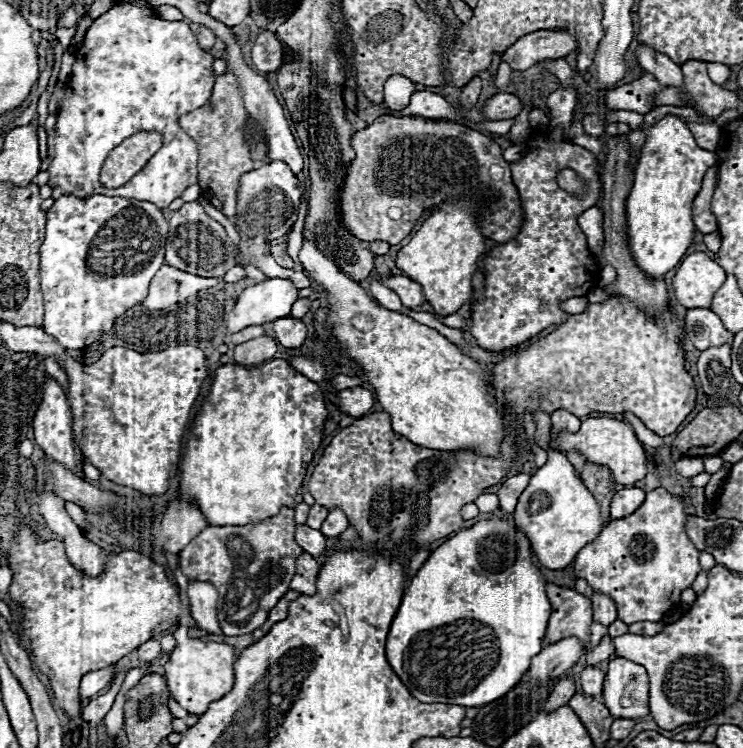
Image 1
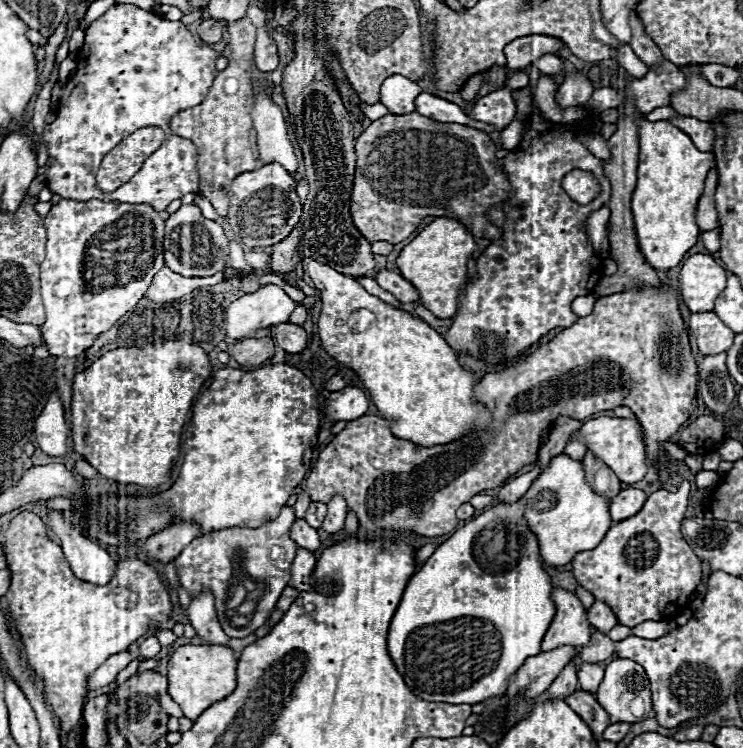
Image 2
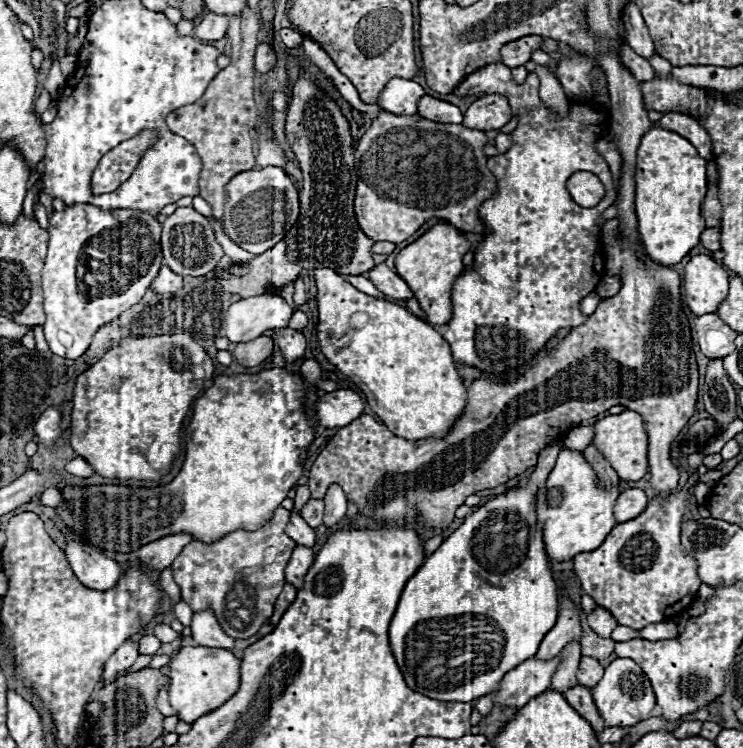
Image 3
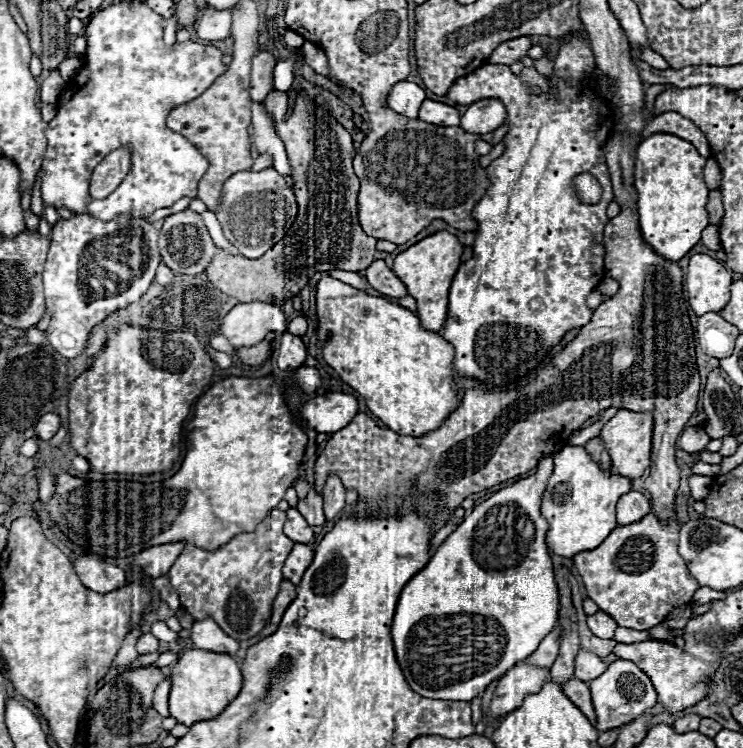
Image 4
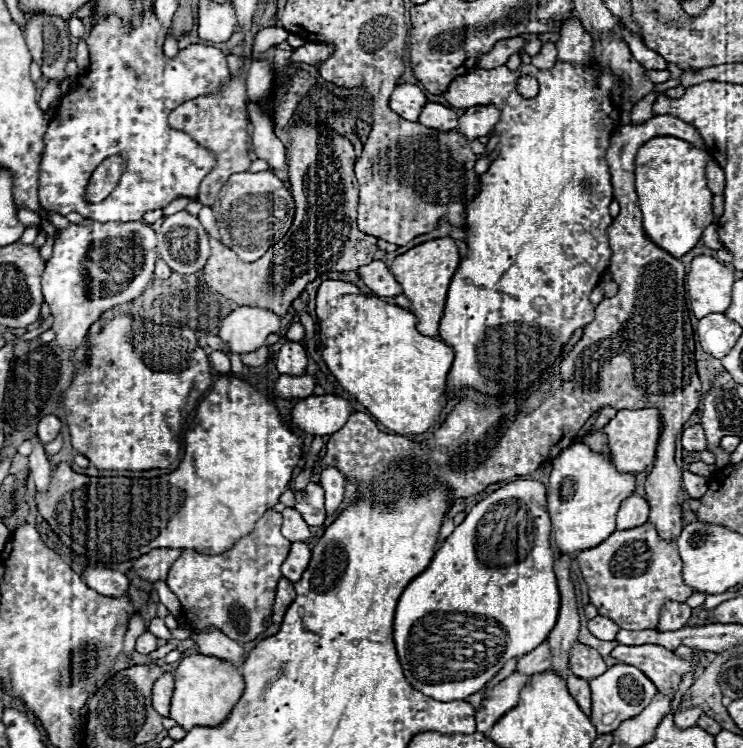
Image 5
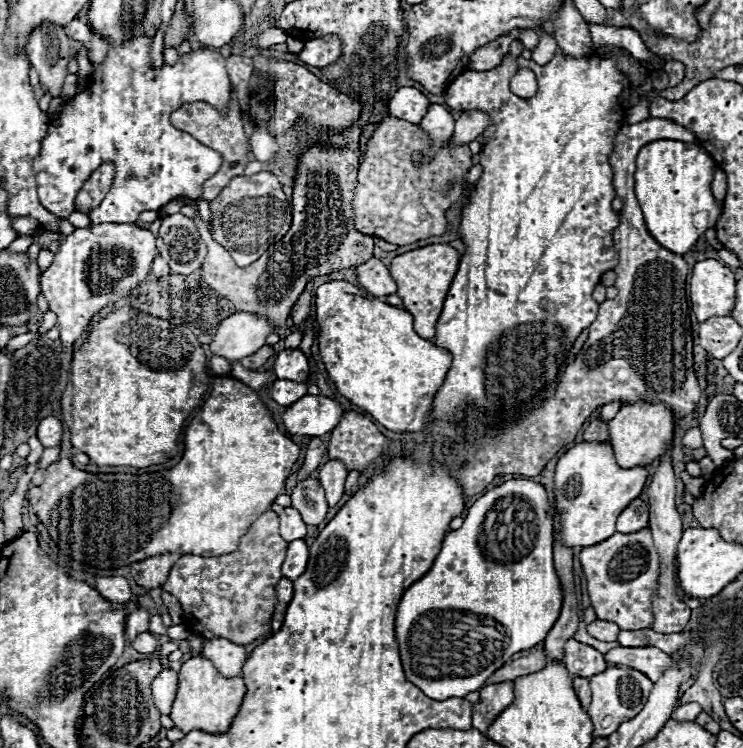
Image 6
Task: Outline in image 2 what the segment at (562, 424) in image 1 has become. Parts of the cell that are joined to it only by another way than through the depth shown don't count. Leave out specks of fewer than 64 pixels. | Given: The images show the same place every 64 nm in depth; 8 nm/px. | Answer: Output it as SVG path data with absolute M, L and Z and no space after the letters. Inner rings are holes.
M558 418L552 432L548 434L548 440L546 444L540 448L538 452L538 464L540 464L540 472L544 472L548 468L548 464L552 462L554 456L562 454L564 452L564 446L566 446L566 440L568 436L578 430L582 426L582 422L578 420L572 420L572 418Z

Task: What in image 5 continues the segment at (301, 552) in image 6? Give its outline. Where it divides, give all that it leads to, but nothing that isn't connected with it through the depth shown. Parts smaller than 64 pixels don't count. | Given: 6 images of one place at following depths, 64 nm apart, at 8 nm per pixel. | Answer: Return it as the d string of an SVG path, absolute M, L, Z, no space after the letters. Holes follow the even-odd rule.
M294 542L290 548L288 558L282 564L282 574L284 578L288 578L290 582L298 582L302 572L306 570L310 562L310 548L306 542Z

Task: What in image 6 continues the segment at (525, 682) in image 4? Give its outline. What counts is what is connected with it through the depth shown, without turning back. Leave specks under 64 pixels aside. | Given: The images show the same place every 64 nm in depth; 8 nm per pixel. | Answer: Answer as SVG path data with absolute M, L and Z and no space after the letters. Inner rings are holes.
M500 682L500 684L488 684L480 690L480 700L472 708L472 728L486 732L492 720L508 706L512 704L512 682Z

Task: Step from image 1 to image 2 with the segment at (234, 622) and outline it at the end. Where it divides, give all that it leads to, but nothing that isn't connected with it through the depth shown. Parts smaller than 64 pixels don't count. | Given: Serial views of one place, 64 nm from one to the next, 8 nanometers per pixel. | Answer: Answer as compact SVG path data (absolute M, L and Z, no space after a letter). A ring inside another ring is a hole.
M284 506L280 516L260 528L228 528L204 534L188 544L174 560L178 582L190 598L208 590L214 594L218 620L230 638L246 638L260 628L274 610L290 580L290 564L296 556L296 542L288 538L294 510Z

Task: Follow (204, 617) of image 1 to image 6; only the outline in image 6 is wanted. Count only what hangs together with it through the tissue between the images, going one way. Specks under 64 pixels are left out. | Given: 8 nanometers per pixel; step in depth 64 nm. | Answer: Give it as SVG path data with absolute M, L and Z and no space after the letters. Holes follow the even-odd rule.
M214 638L214 640L204 640L204 650L202 656L208 658L224 678L236 678L248 658L248 652L240 644L232 644L230 640L224 638Z

